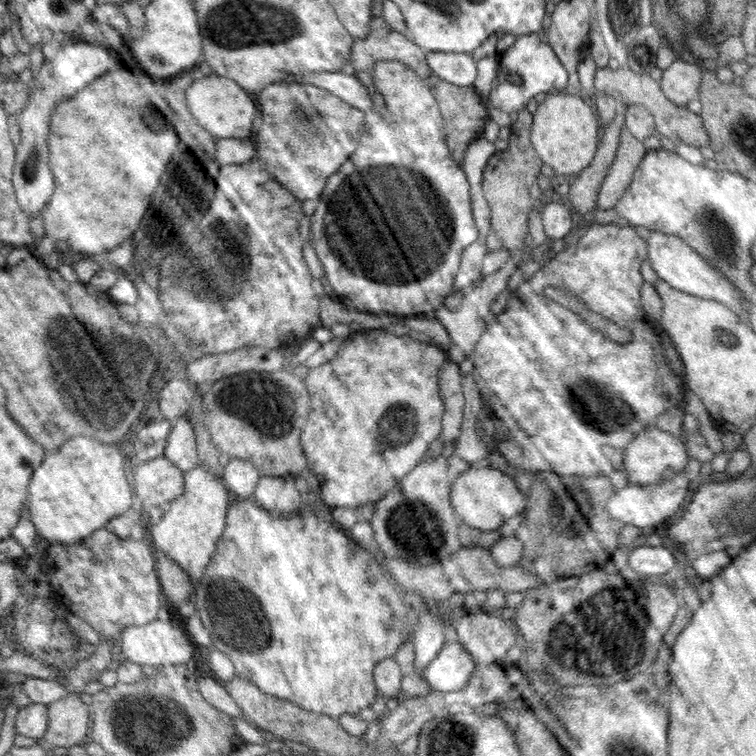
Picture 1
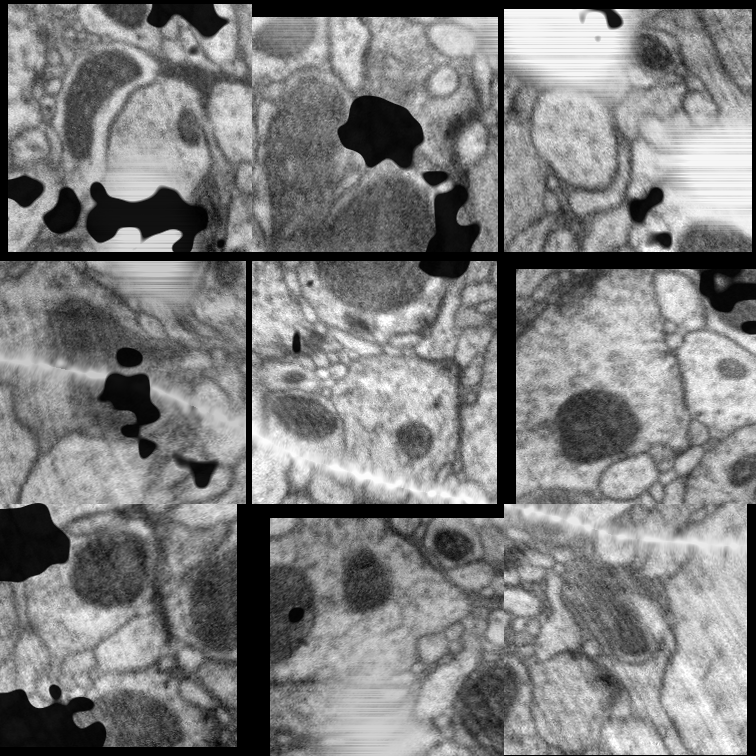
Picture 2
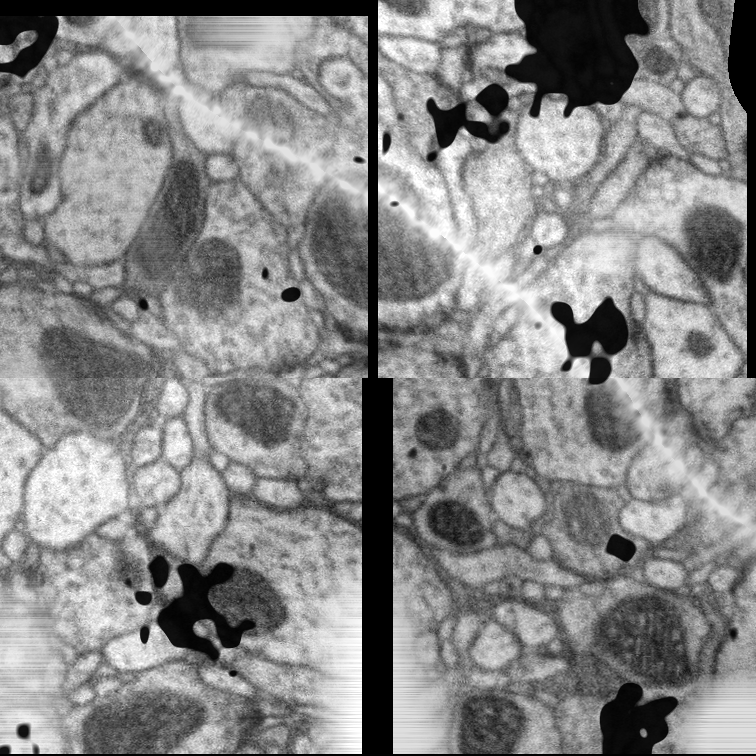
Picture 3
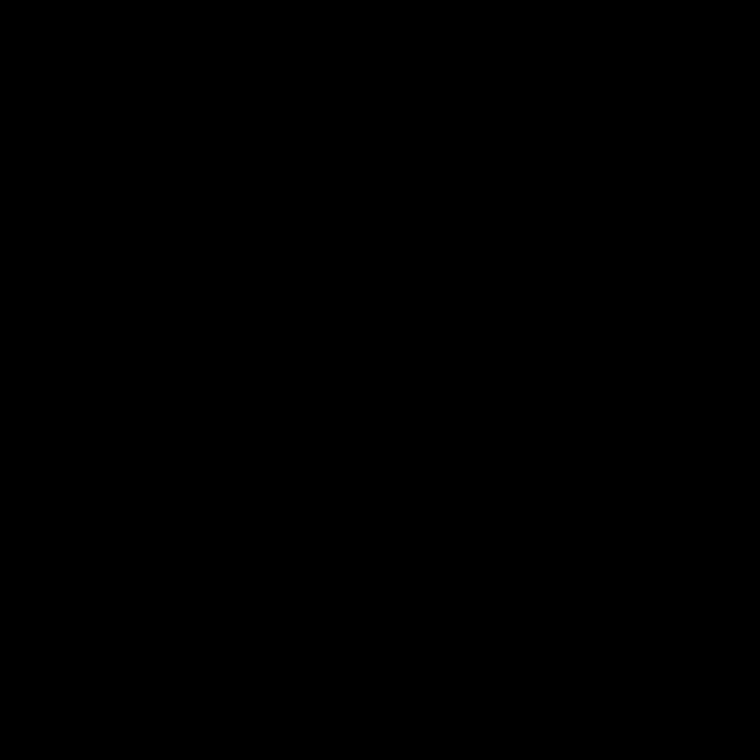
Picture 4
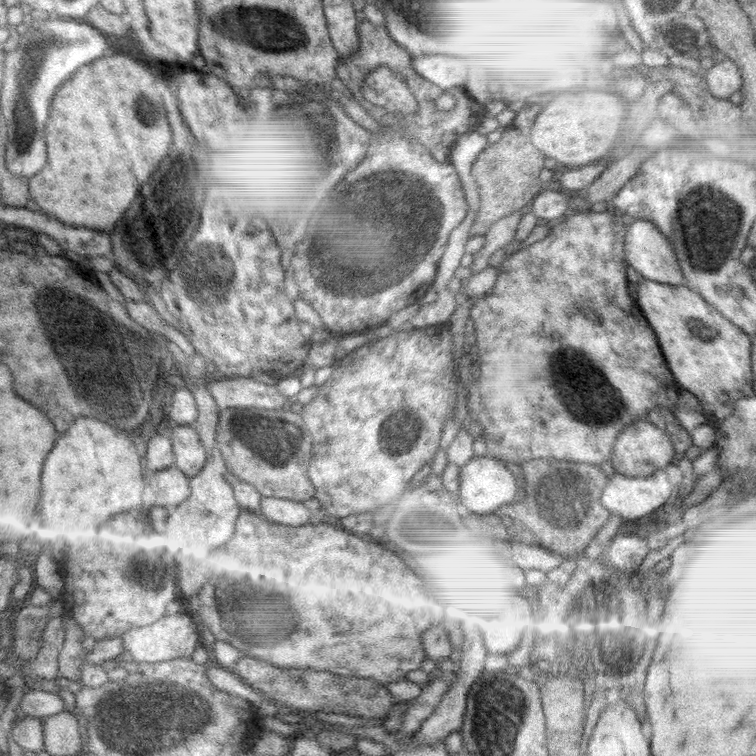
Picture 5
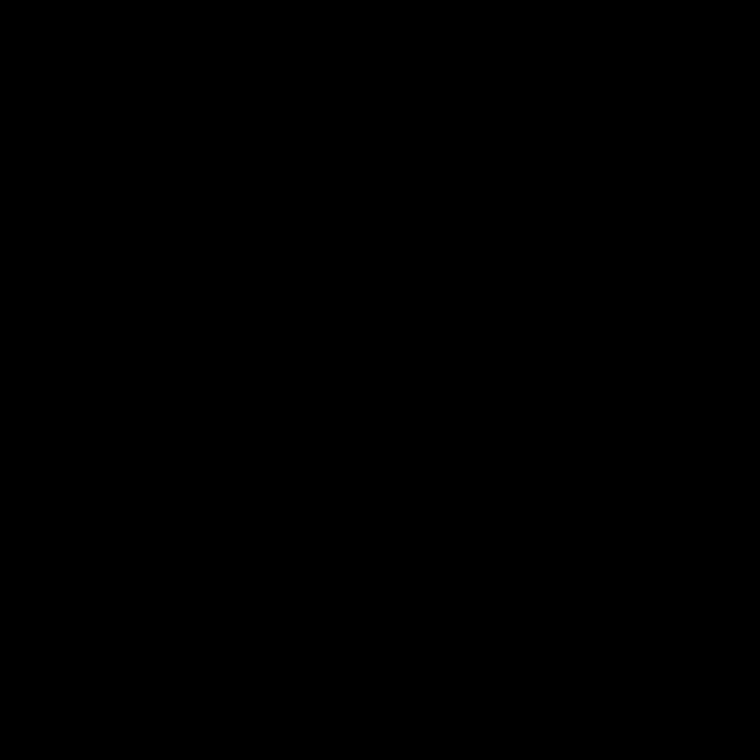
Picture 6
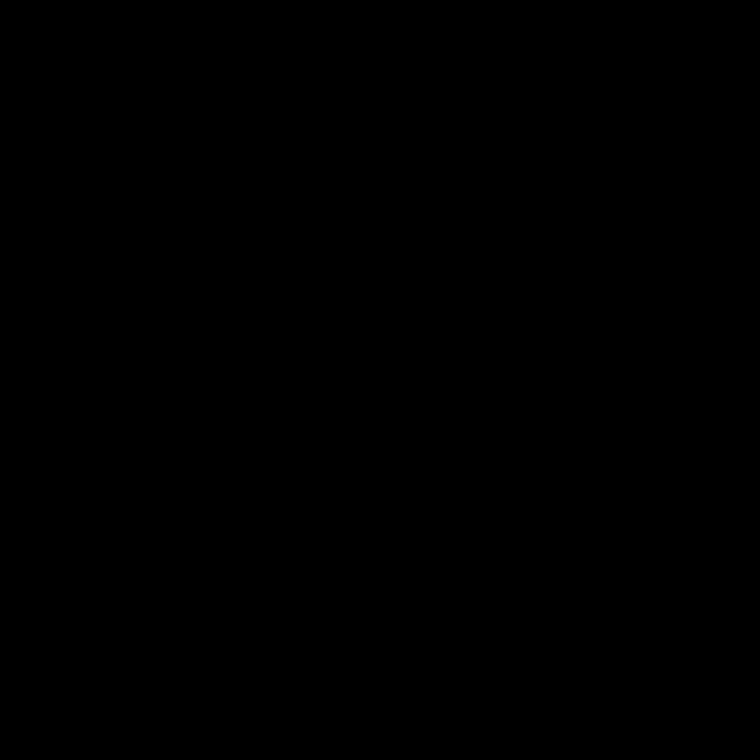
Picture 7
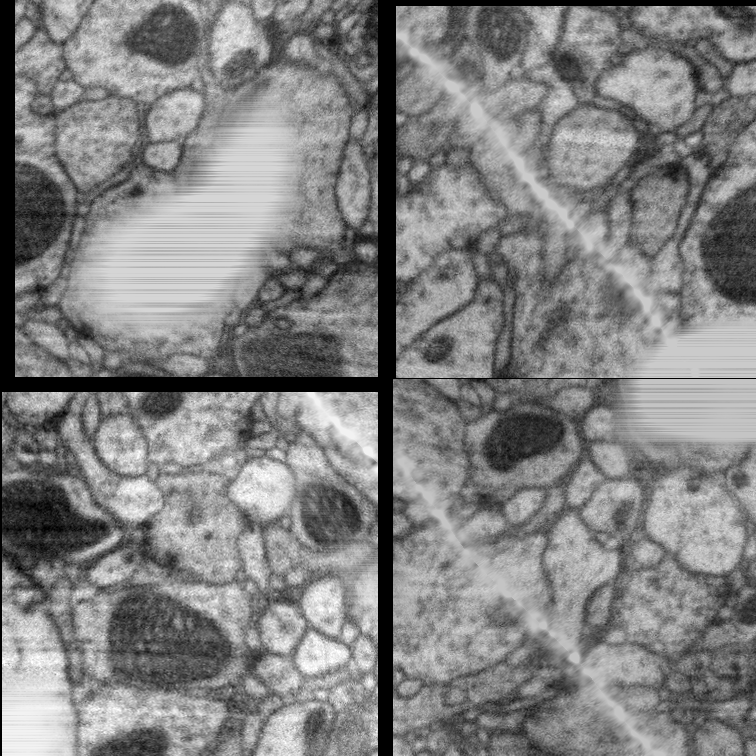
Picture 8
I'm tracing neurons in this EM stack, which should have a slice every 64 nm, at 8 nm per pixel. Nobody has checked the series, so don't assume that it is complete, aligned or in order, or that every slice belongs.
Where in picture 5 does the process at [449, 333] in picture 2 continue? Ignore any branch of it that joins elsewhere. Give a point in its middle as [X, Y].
[469, 147]

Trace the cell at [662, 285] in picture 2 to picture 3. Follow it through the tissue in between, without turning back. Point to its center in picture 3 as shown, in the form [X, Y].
[662, 268]

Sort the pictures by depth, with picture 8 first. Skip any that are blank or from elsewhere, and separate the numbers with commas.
8, 1, 3, 5, 2

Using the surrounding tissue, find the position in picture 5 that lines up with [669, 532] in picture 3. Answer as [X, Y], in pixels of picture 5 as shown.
[649, 506]

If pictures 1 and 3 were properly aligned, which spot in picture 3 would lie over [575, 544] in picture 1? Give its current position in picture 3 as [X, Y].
[596, 550]

